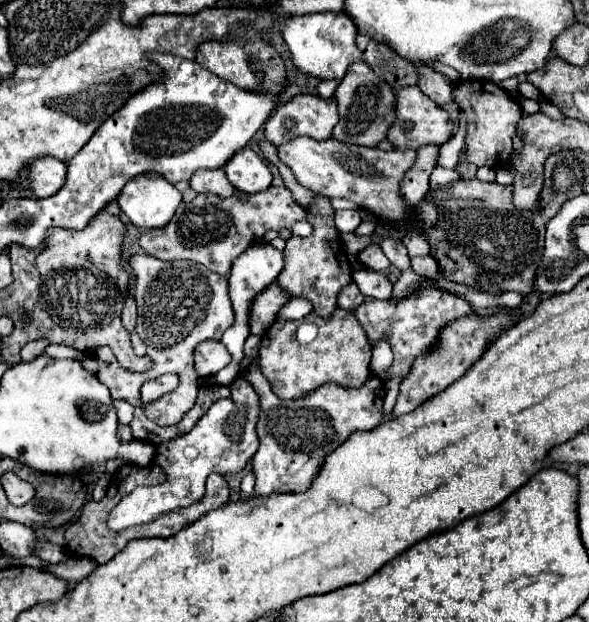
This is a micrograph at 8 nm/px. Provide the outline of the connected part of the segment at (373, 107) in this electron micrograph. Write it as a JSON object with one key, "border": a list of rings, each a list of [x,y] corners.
{"border":[[[349,69],[335,99],[339,103],[339,123],[333,129],[335,139],[363,147],[377,147],[377,143],[385,139],[389,125],[395,121],[395,93],[389,83],[377,77],[371,69]]]}

